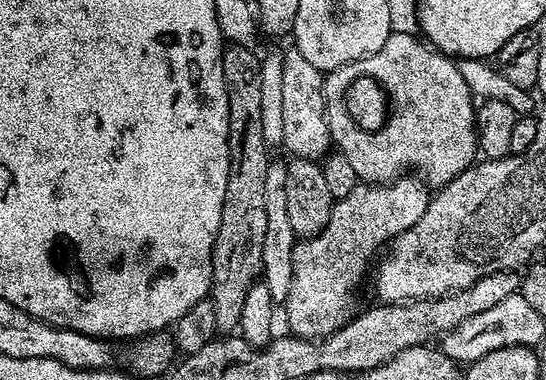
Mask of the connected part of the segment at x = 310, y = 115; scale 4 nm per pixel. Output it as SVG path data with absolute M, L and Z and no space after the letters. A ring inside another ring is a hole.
M290 49L283 54L284 65L284 86L282 86L282 96L284 96L284 135L281 146L287 148L289 153L295 159L312 159L321 160L323 156L331 150L330 130L328 129L328 121L326 120L326 95L322 91L324 82L323 72L316 69L316 65L312 65L305 60L302 54L296 49Z

